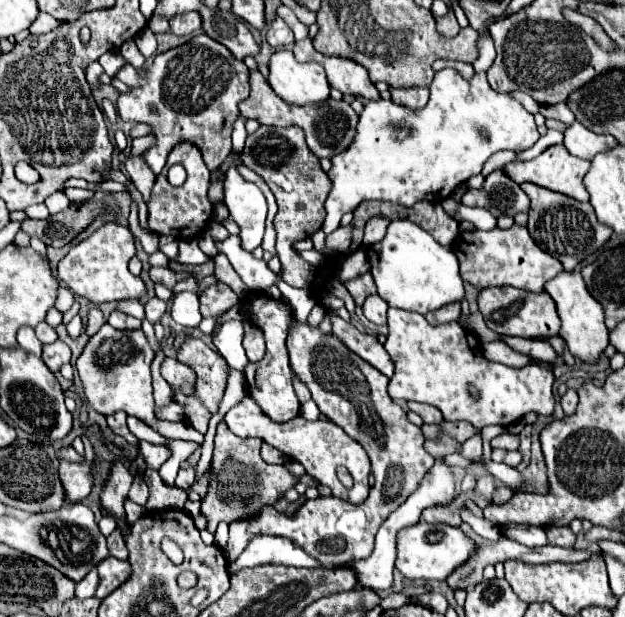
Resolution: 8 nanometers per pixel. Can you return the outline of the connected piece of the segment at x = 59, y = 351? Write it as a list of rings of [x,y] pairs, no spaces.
[[[56,340],[54,344],[42,348],[42,360],[52,372],[60,372],[60,368],[70,362],[70,348],[64,342]]]

